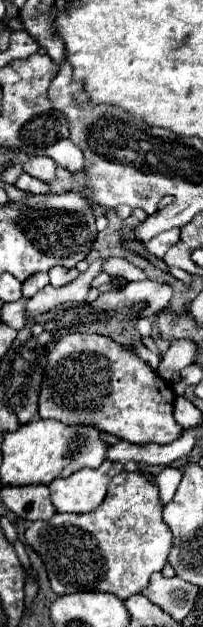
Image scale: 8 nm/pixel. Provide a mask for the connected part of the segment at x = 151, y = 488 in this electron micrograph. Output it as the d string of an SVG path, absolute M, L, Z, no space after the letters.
M119 472L111 478L107 496L103 504L85 514L53 514L49 520L31 522L25 530L27 544L39 554L45 564L51 590L59 596L71 592L111 592L117 598L125 600L135 594L141 594L149 584L149 576L153 572L161 572L167 564L167 556L171 550L173 534L163 524L163 502L159 498L159 488L155 478L147 478L143 472Z

